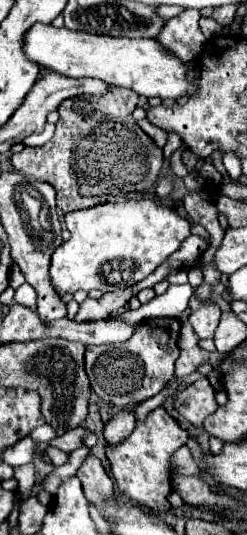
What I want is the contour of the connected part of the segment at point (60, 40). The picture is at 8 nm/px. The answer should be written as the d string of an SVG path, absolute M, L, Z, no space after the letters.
M34 25L24 35L24 55L40 65L42 69L62 73L66 77L96 77L108 85L128 87L142 97L172 97L192 95L196 91L196 81L186 79L186 63L176 59L154 39L128 39L128 37L108 37L92 35L84 31L72 31L66 27Z

